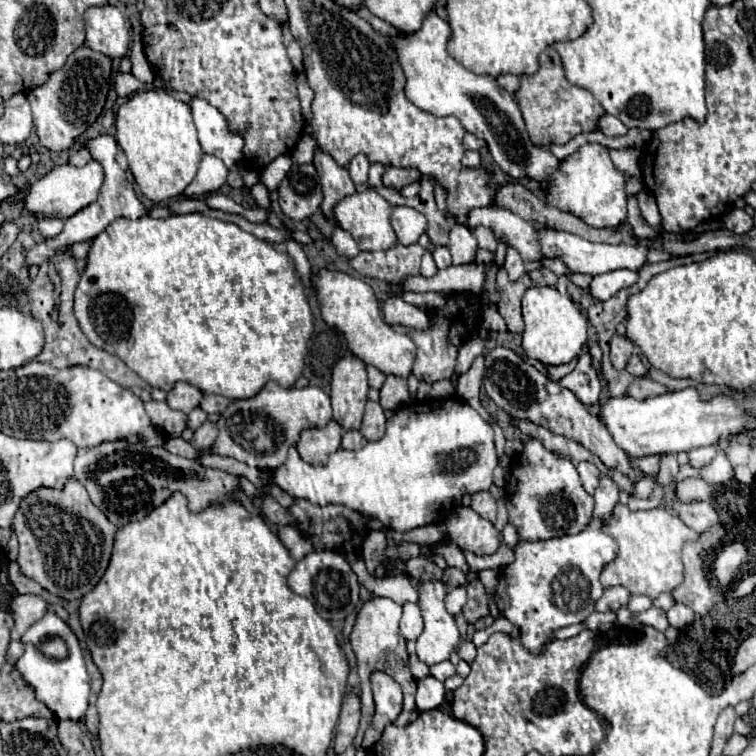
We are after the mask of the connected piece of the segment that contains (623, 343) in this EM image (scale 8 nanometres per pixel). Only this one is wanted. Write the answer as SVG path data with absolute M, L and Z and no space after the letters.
M614 336L612 338L612 346L610 346L610 360L612 360L612 366L616 370L624 370L626 368L626 362L632 354L632 342L628 338L622 338L622 336Z

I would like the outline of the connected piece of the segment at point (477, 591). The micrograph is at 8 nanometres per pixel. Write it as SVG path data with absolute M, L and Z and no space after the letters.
M602 476L594 492L594 516L586 530L536 542L520 540L514 548L516 558L512 564L500 570L494 592L486 592L478 578L472 580L466 586L468 600L462 608L466 622L474 624L476 620L486 618L490 614L488 604L494 602L498 612L518 628L518 636L514 640L532 654L542 654L558 628L584 622L594 612L594 604L604 592L600 584L600 572L610 560L614 560L618 550L616 540L602 532L602 522L610 516L614 504L618 502L618 494L618 484L612 478Z

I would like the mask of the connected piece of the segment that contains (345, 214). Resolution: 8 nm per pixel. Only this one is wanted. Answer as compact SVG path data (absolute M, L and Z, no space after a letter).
M374 190L356 192L356 194L344 198L342 202L338 202L336 208L334 208L338 224L354 236L360 250L370 250L370 252L374 252L374 250L390 250L392 246L398 244L398 238L396 238L394 230L390 226L390 212L392 212L390 204Z

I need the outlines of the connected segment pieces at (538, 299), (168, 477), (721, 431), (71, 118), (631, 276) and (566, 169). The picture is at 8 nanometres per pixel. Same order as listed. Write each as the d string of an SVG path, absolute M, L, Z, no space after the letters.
M532 286L526 290L522 298L522 316L524 316L524 332L522 332L522 348L528 358L540 360L544 366L548 364L568 364L576 358L588 342L588 320L574 306L568 294L560 294L550 286Z
M126 440L102 442L100 446L78 454L74 460L74 476L86 486L90 500L94 500L94 504L118 528L126 526L128 522L142 520L176 490L188 498L192 512L200 512L210 502L230 498L230 492L240 488L236 476L224 470L204 468L194 460L170 454L162 446L156 446L150 452L150 448Z
M696 388L666 392L646 400L608 398L600 404L600 418L610 428L614 442L630 456L648 454L678 454L690 452L700 446L716 444L720 438L728 438L746 430L748 414L730 394L718 394L710 400L702 400Z
M80 46L68 56L60 70L52 72L44 84L26 94L32 106L36 132L48 150L68 150L76 136L84 134L86 128L102 114L110 88L110 64L110 56L94 52L88 46Z
M620 268L620 270L614 270L614 272L604 272L604 274L598 274L598 276L592 278L590 294L596 300L608 300L618 290L636 284L636 280L638 280L638 272L630 272L626 268Z
M584 144L574 154L564 158L552 172L546 202L558 210L568 210L594 228L612 228L626 220L628 194L624 186L626 176L614 168L608 150L602 144Z

